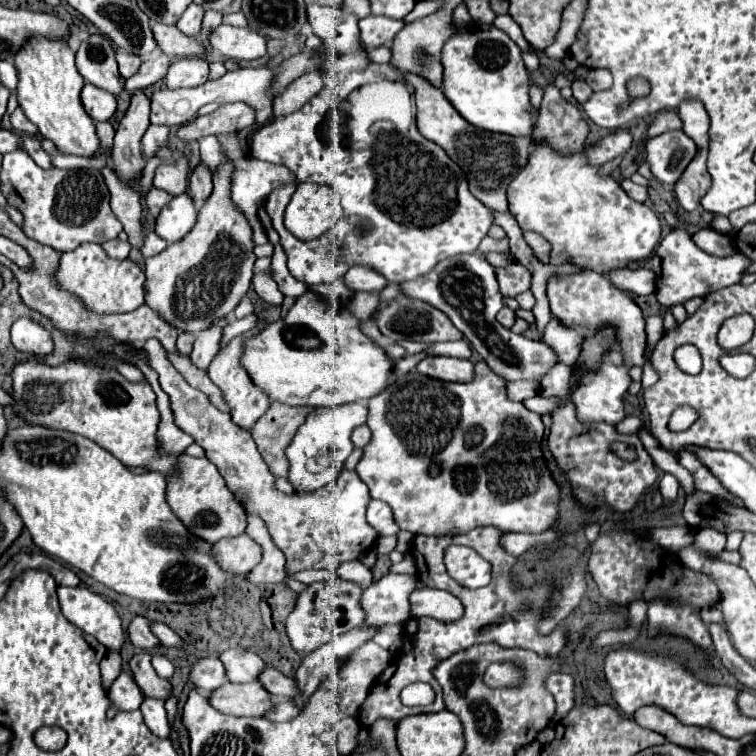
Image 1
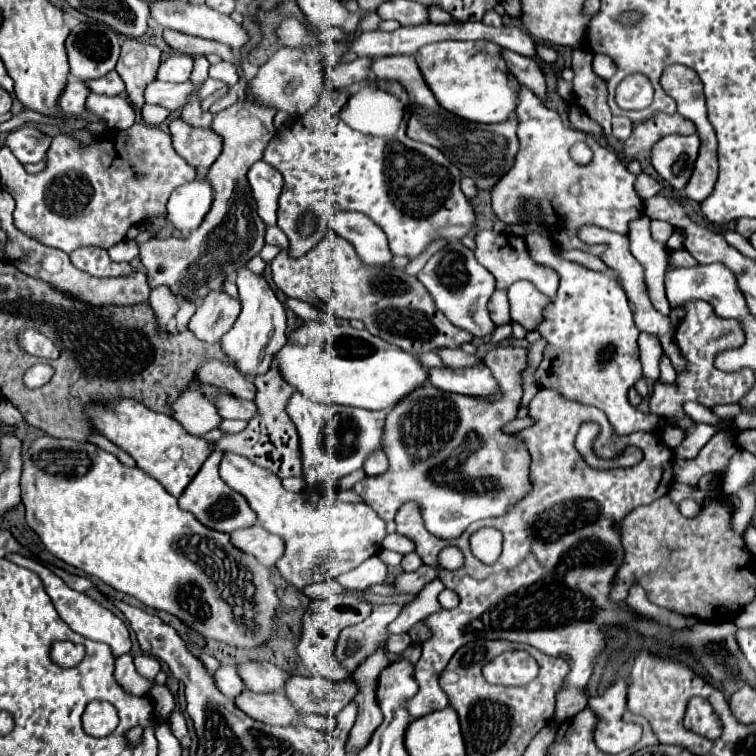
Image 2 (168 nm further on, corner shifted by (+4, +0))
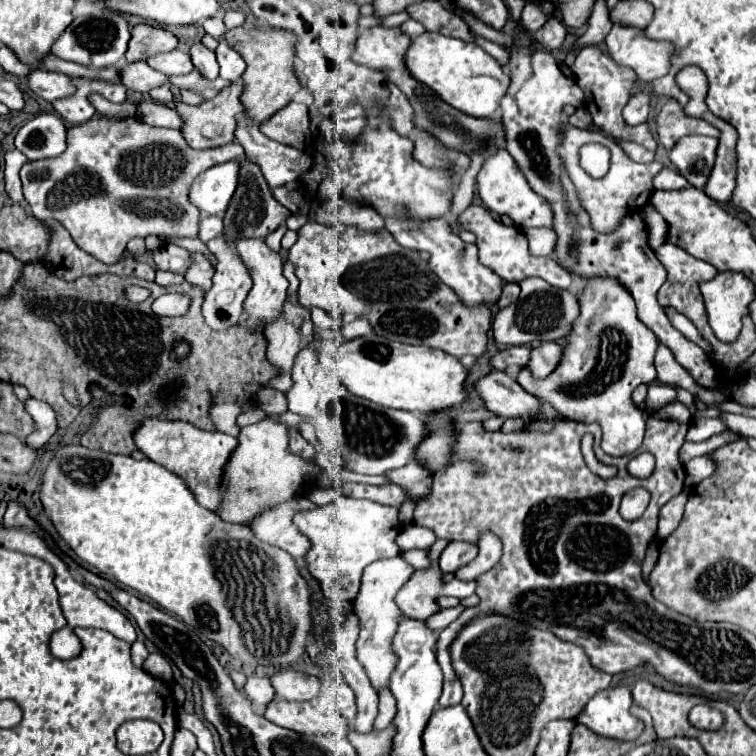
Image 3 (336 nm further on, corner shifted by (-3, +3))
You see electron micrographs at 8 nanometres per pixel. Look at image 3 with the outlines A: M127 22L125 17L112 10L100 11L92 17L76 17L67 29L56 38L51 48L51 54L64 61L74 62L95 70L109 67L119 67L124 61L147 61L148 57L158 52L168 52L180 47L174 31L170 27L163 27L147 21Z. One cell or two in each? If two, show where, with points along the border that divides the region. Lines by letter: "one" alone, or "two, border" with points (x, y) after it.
A: two, border (131, 25), (130, 37), (124, 54), (125, 60)

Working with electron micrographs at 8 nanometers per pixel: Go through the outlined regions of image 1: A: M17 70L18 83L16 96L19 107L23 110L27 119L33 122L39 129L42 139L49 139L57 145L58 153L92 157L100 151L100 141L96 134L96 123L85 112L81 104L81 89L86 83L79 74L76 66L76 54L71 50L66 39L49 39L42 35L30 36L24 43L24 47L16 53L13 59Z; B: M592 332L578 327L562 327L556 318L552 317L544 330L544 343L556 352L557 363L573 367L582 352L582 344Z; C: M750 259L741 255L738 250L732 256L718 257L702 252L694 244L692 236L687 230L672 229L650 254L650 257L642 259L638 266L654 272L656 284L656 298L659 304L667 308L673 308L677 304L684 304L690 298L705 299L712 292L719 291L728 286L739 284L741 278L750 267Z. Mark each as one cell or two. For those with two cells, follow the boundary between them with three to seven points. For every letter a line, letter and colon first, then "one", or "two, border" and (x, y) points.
A: one
B: one
C: one

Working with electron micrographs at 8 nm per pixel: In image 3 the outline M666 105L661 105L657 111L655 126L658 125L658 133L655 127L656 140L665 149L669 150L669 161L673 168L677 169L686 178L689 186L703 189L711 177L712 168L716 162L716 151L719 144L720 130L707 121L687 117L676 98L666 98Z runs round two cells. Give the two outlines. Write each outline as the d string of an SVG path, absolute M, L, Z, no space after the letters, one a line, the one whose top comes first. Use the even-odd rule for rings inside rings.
M666 98L666 105L661 105L657 111L655 126L658 125L658 133L655 127L656 140L665 149L672 150L679 139L687 135L703 135L719 138L720 130L707 121L687 117L676 98Z
M687 135L669 150L669 161L686 178L689 186L703 189L716 162L719 140L703 135Z

